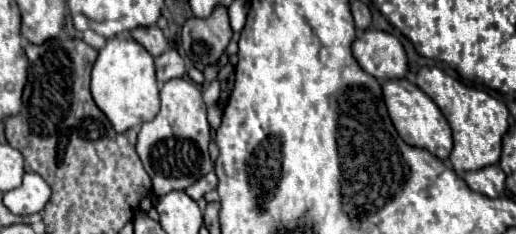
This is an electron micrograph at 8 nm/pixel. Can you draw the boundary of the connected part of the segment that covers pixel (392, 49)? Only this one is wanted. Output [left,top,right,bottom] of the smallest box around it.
[353,31,407,81]

